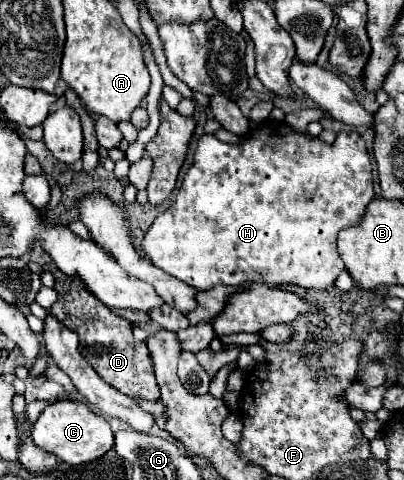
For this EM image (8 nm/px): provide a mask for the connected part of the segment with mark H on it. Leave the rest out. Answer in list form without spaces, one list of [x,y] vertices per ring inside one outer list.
[[[265,121],[265,123],[249,129],[249,133],[245,137],[241,137],[239,143],[225,145],[219,139],[215,139],[213,135],[201,135],[199,137],[197,151],[195,151],[195,157],[193,157],[193,165],[189,167],[189,171],[183,179],[183,185],[177,193],[177,199],[163,213],[157,215],[157,219],[153,221],[149,231],[145,233],[143,249],[145,249],[145,257],[149,257],[153,265],[157,265],[165,273],[185,281],[187,285],[195,287],[197,291],[207,291],[207,289],[213,289],[215,285],[243,285],[243,283],[255,283],[255,281],[269,283],[273,287],[293,283],[293,285],[299,285],[299,287],[305,287],[305,289],[325,291],[329,285],[335,283],[339,273],[345,269],[345,265],[343,265],[343,261],[337,253],[337,233],[341,229],[359,225],[361,217],[365,215],[365,209],[367,209],[369,201],[373,201],[373,199],[375,199],[375,195],[373,195],[371,159],[369,159],[365,141],[357,131],[341,131],[341,133],[337,133],[335,143],[327,145],[319,137],[309,137],[305,133],[295,131],[285,121],[283,123]]]

